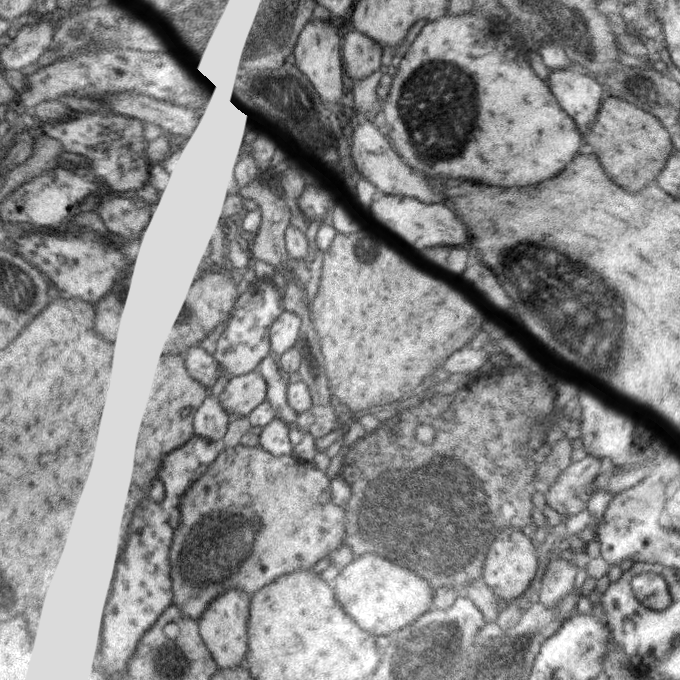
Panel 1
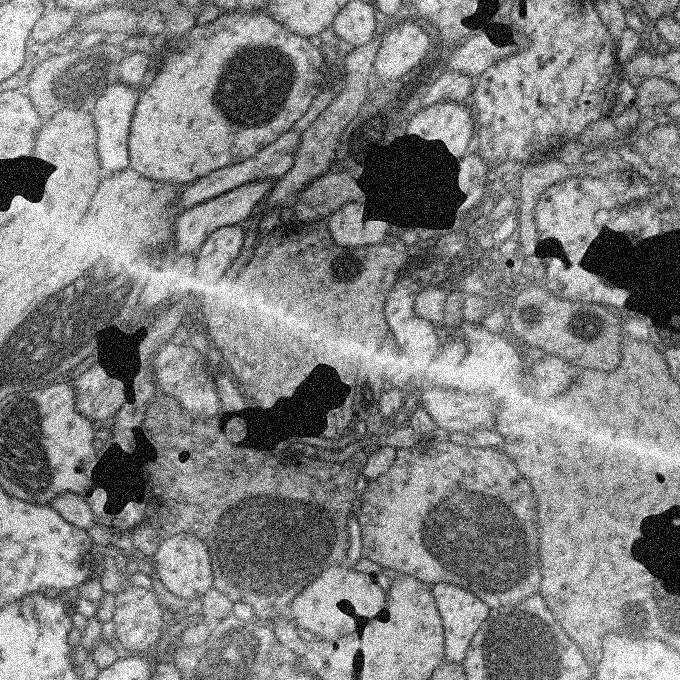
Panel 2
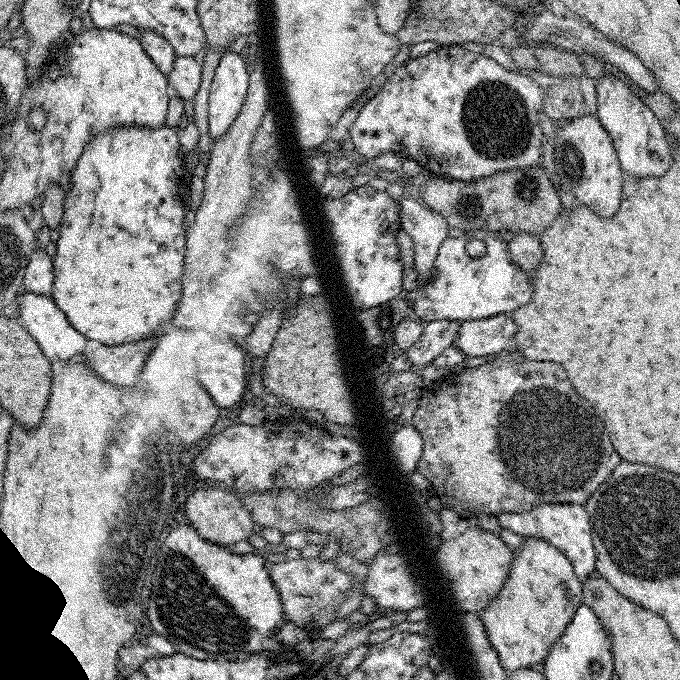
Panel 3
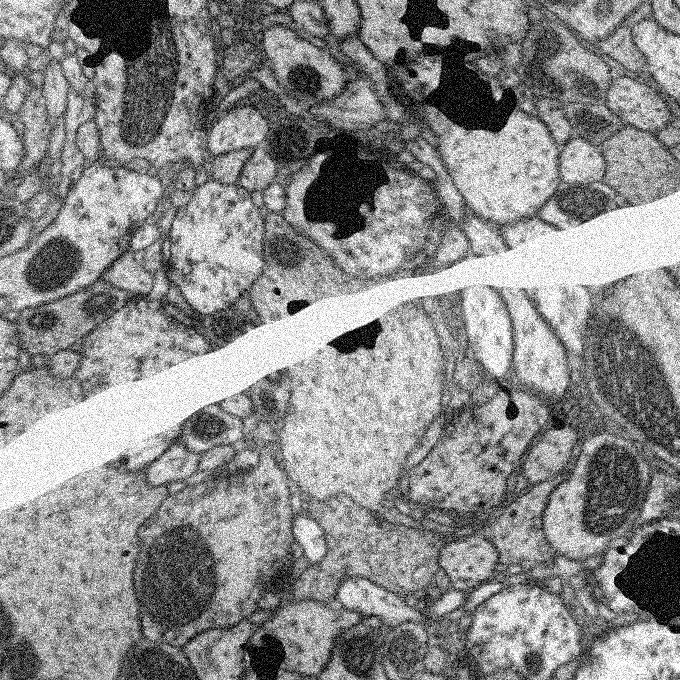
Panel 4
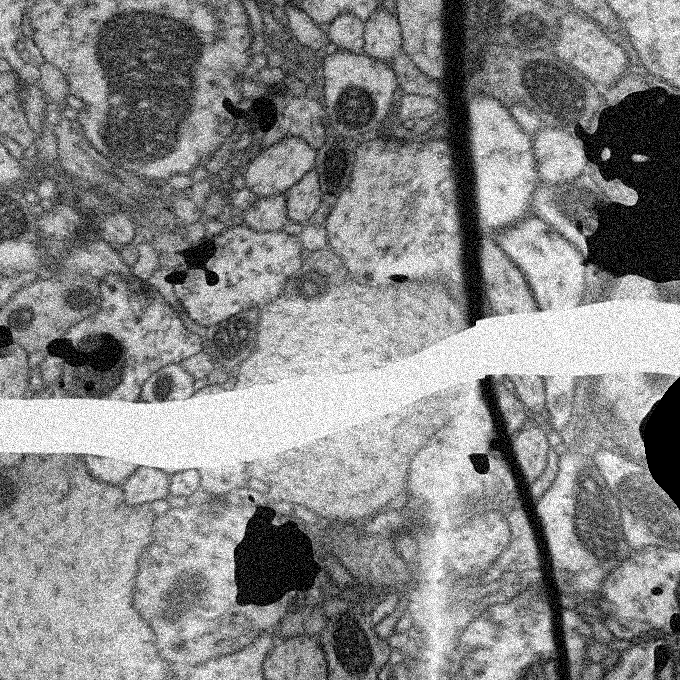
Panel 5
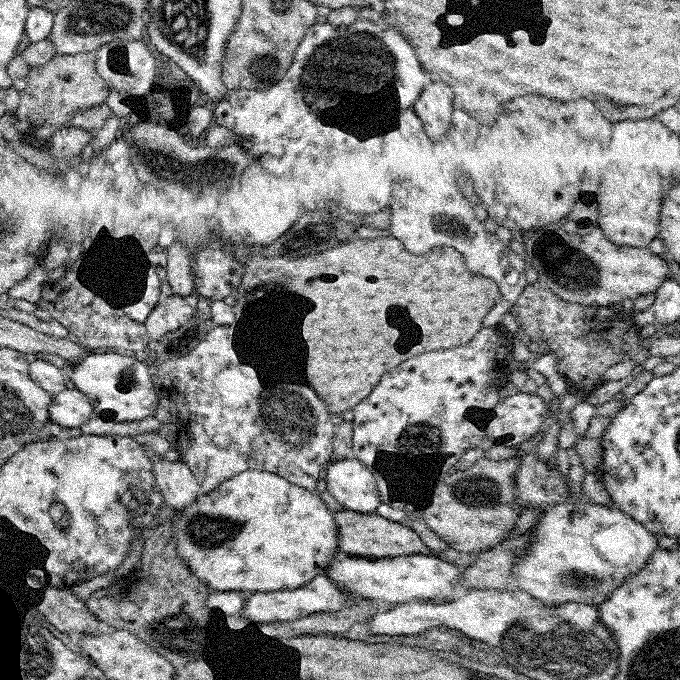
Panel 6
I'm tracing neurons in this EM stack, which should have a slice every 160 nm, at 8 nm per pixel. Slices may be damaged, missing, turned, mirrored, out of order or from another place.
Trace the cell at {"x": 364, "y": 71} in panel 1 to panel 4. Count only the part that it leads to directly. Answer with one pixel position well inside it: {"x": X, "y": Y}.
{"x": 306, "y": 13}

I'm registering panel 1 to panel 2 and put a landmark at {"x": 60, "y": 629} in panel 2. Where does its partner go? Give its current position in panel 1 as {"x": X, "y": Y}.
{"x": 623, "y": 620}

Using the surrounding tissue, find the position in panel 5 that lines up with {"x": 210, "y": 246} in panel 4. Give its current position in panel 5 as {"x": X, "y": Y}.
{"x": 234, "y": 274}

